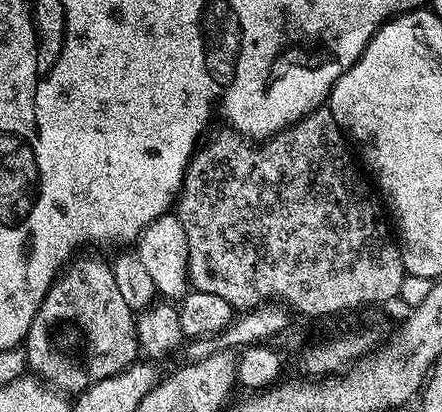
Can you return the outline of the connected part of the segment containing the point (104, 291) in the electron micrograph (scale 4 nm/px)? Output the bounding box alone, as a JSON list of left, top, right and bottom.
[24,255,140,395]

